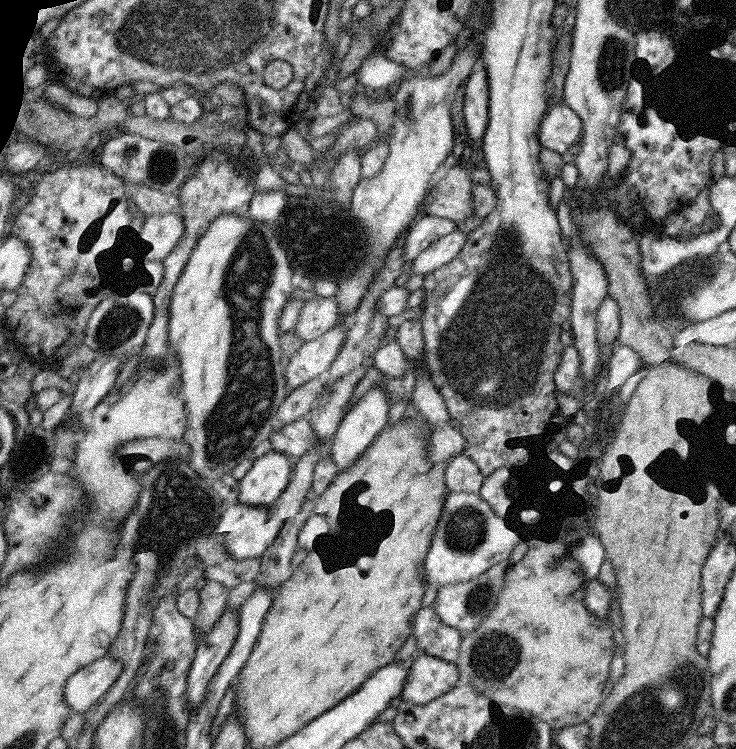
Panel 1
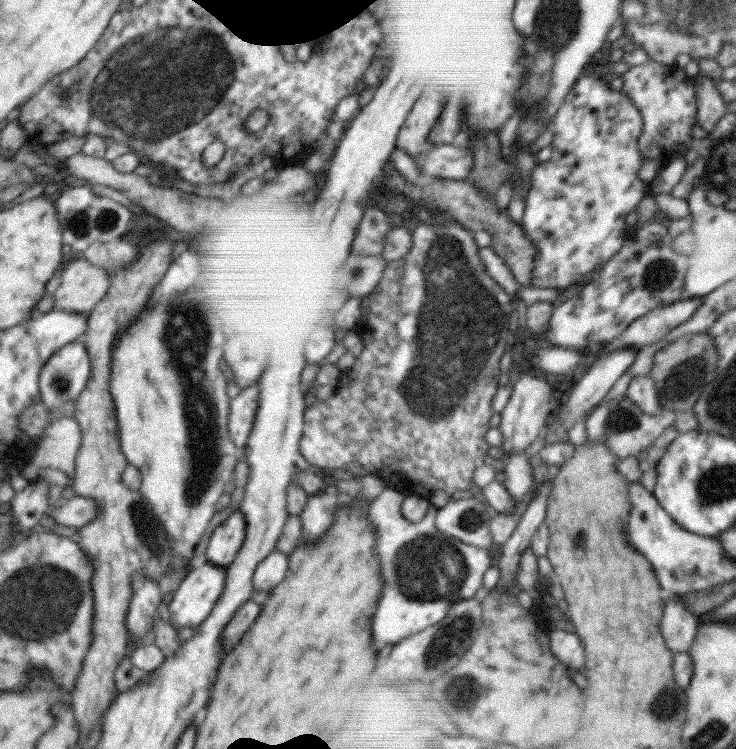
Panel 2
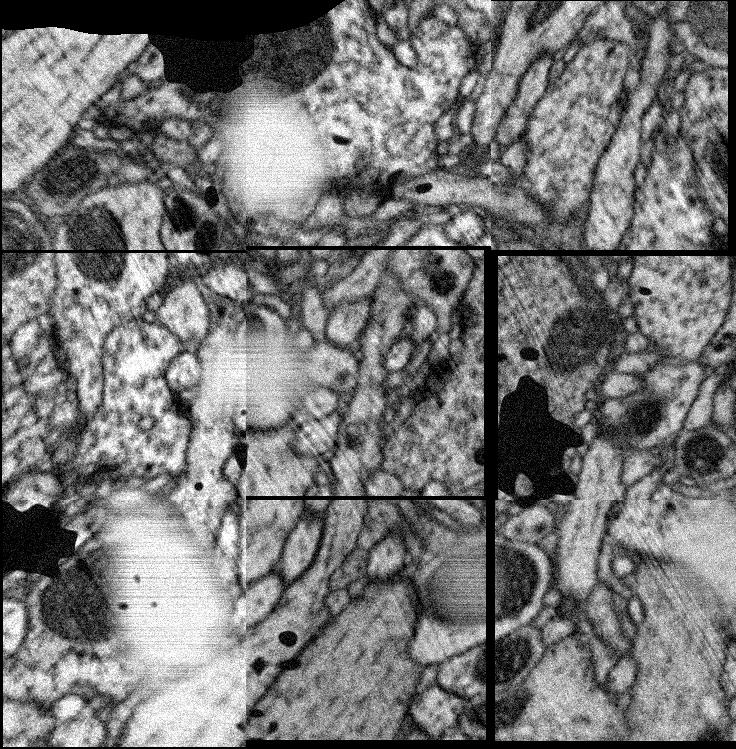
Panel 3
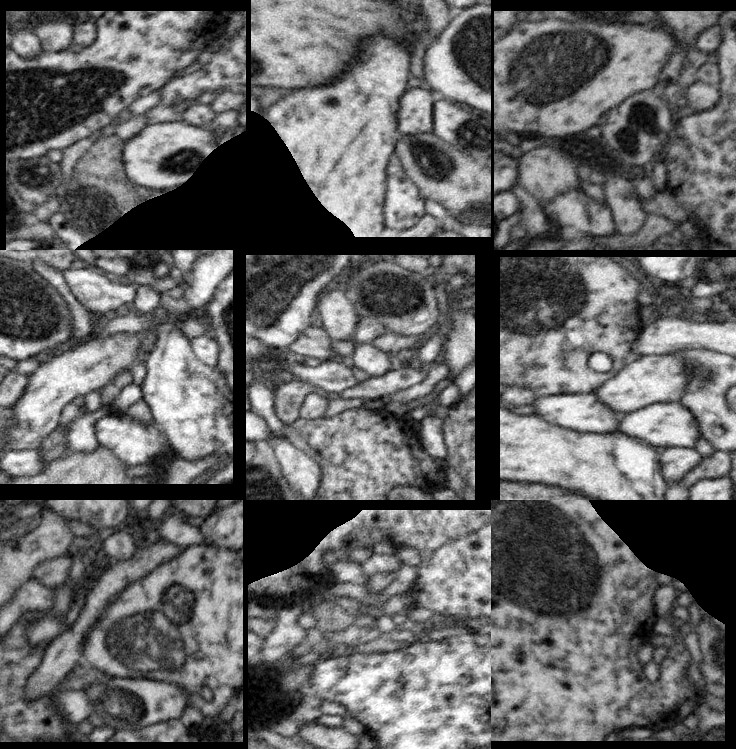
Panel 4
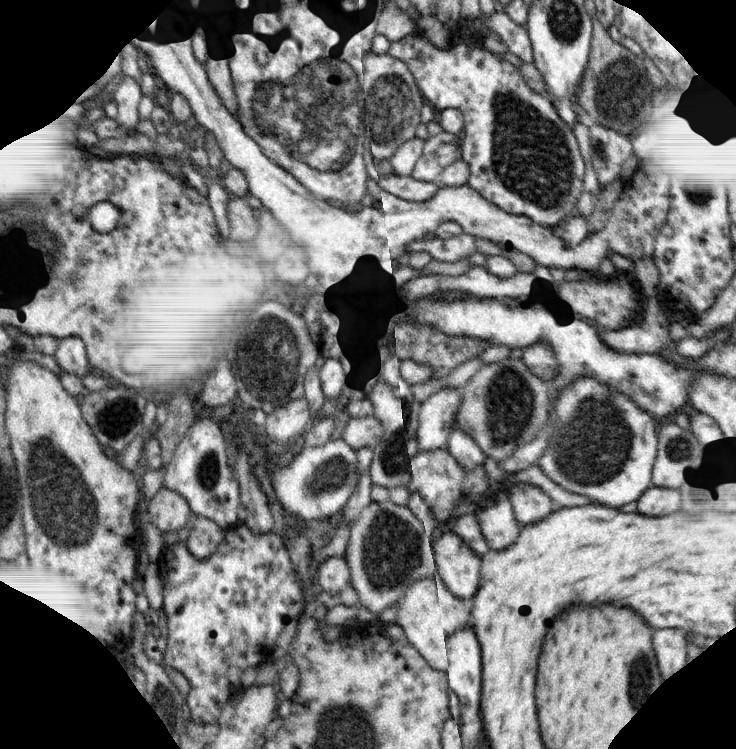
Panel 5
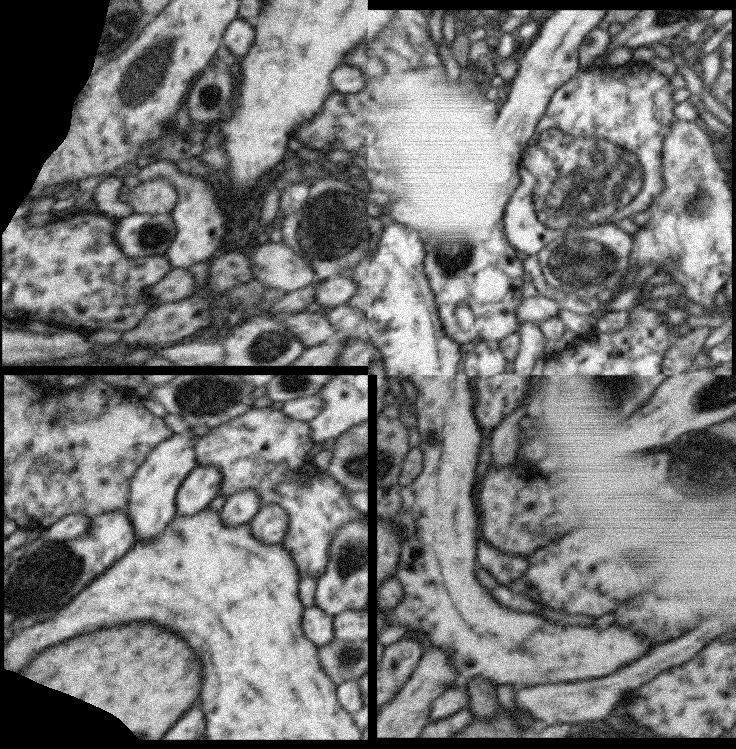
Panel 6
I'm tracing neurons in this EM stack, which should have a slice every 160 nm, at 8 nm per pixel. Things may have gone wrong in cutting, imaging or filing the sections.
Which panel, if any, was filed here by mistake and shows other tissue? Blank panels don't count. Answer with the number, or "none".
none

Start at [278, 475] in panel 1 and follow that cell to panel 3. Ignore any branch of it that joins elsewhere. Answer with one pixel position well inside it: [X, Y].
[302, 547]

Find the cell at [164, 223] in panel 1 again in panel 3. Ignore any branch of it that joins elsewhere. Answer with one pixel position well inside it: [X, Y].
[187, 314]

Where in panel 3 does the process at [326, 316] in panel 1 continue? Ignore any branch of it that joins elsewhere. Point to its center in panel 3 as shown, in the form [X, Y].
[334, 369]

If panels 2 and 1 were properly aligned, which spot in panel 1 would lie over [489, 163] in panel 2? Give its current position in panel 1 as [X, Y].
[556, 133]

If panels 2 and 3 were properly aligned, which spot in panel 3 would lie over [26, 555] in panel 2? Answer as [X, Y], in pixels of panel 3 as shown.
[97, 545]

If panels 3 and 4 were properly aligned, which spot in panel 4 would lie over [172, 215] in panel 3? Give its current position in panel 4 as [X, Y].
[633, 106]

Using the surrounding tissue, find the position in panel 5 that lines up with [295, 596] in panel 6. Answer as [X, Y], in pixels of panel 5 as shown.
[613, 519]

